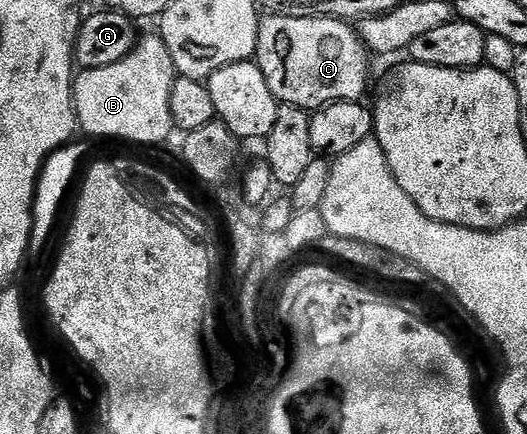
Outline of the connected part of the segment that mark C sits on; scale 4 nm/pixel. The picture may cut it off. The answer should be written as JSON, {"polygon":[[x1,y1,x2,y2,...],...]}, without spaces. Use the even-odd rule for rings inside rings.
{"polygon":[[333,16,261,17,256,63,279,104,317,110,341,100,363,99,370,80,371,53,349,23]]}

